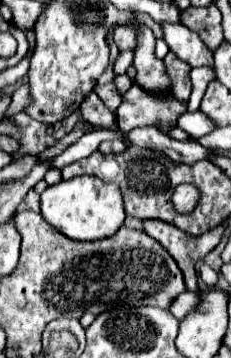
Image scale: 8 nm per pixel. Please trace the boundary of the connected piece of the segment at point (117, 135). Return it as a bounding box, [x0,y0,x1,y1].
[54,130,124,168]

